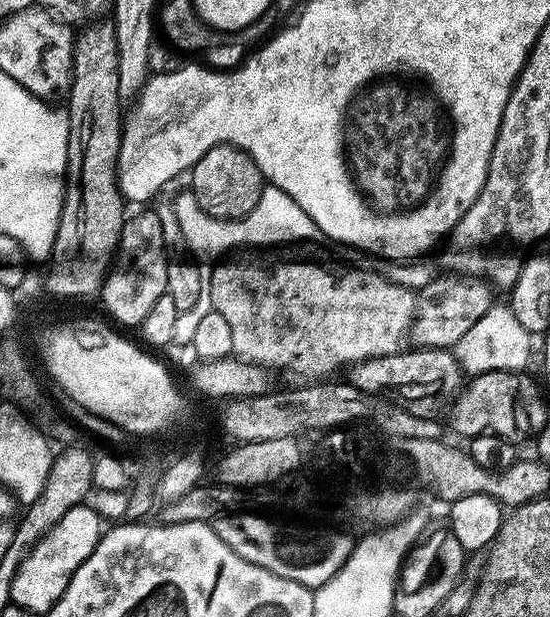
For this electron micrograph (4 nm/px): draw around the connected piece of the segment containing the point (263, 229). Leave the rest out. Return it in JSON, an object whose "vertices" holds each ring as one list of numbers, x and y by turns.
{"vertices":[[272,185,263,189,260,204,256,204,254,211,241,220,219,218,204,212,194,194,188,190,175,198,173,206,191,253,200,260,218,260,239,248,278,248,283,244,310,244,315,241,313,238,319,237,316,224,310,219,308,212,304,212,304,208,300,208,300,204,296,204,296,200,288,196,288,192]]}

